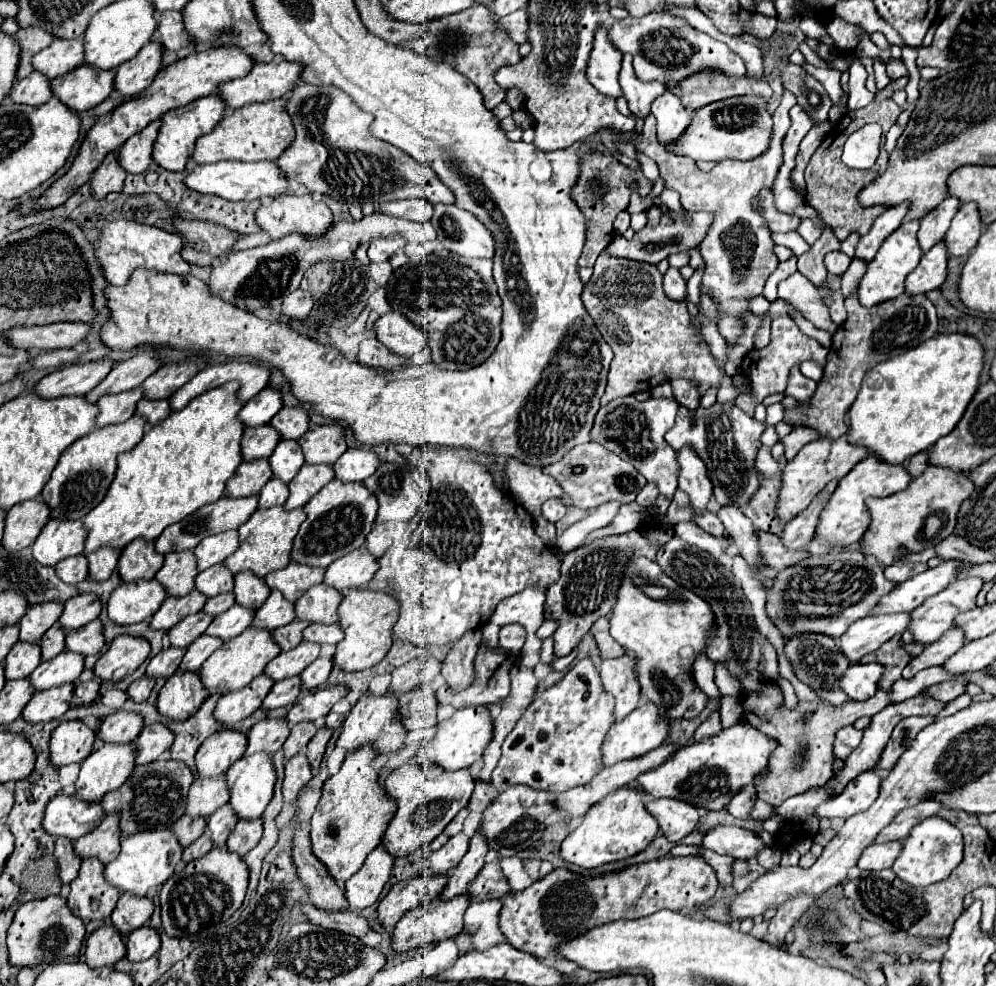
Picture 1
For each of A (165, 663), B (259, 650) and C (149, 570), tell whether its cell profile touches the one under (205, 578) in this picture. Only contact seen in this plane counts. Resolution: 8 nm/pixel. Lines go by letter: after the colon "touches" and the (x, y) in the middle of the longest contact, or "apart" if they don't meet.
A: apart
B: apart
C: apart

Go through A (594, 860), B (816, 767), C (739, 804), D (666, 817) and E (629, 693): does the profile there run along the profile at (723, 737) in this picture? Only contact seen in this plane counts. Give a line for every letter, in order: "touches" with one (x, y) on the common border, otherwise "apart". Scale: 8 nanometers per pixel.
A: touches (638, 790)
B: touches (769, 754)
C: touches (737, 792)
D: touches (675, 799)
E: apart

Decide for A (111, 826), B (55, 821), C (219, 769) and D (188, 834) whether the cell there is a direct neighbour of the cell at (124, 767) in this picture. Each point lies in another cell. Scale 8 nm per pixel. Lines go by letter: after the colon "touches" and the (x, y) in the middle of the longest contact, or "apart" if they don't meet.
A: apart
B: touches (86, 799)
C: apart
D: apart

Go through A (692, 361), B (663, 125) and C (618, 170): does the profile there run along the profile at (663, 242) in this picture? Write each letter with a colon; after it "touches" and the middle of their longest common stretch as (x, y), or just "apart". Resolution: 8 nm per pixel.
A: touches (629, 258)
B: apart
C: touches (609, 242)

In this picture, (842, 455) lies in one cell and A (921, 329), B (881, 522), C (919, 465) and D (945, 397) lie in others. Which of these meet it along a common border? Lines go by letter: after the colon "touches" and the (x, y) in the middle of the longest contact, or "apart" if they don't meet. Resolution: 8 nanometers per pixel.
A: touches (832, 439)
B: apart
C: apart
D: touches (856, 446)

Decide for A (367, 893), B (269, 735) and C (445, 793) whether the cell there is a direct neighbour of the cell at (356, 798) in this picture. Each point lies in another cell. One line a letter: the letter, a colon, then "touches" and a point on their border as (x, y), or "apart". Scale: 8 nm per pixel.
A: touches (363, 863)
B: apart
C: touches (390, 815)

